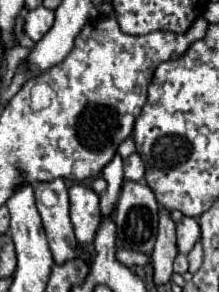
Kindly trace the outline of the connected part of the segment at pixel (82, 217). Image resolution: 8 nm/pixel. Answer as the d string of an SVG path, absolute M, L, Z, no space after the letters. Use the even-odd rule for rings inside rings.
M74 184L70 188L70 218L78 244L92 242L102 222L102 212L100 196L90 186Z

